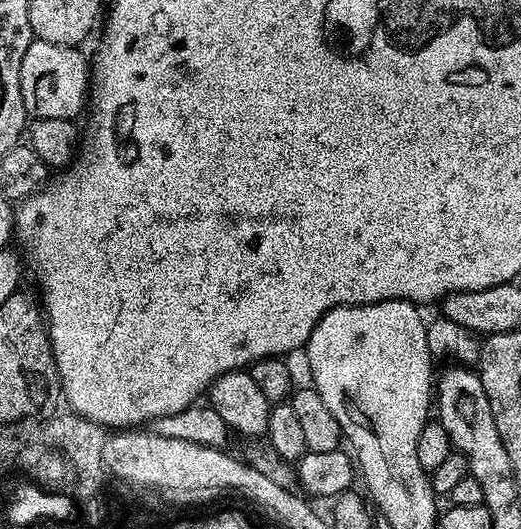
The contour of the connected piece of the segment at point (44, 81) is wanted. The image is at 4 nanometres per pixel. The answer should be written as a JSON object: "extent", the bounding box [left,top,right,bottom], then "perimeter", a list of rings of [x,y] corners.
{"extent":[20,42,90,120],"perimeter":[[[31,42],[20,64],[20,96],[31,119],[74,120],[81,110],[83,113],[88,102],[90,69],[87,55],[85,58],[82,52],[77,46]]]}

